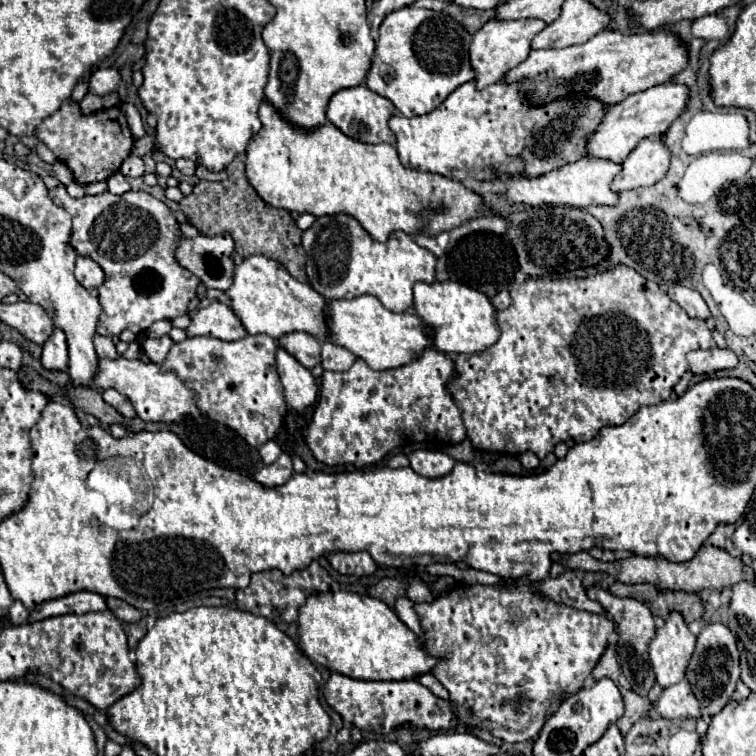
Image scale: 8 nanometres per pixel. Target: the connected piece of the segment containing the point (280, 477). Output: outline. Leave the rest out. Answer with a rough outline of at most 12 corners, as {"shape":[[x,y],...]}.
{"shape":[[282,454],[254,478],[264,486],[280,486],[292,476],[292,458]]}

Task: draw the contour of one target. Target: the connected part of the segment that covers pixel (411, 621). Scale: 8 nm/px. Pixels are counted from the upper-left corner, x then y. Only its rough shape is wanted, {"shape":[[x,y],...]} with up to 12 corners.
{"shape":[[408,598],[396,600],[398,618],[422,638],[422,628]]}

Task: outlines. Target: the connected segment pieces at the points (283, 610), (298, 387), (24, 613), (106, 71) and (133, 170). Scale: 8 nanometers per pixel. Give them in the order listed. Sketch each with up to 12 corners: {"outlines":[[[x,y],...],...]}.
{"outlines":[[[318,562],[284,576],[252,574],[236,590],[240,610],[296,622],[310,594],[330,590]],[[278,348],[288,410],[304,416],[318,396],[308,368]],[[18,600],[10,606],[12,624],[26,624],[28,610]],[[100,68],[90,76],[92,94],[104,96],[118,88],[120,70]],[[130,154],[120,172],[128,178],[144,176],[144,162]]]}

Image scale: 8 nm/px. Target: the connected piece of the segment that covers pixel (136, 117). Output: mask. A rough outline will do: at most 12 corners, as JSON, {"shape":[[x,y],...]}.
{"shape":[[122,103],[127,118],[134,138],[139,139],[146,131],[137,108]]}

